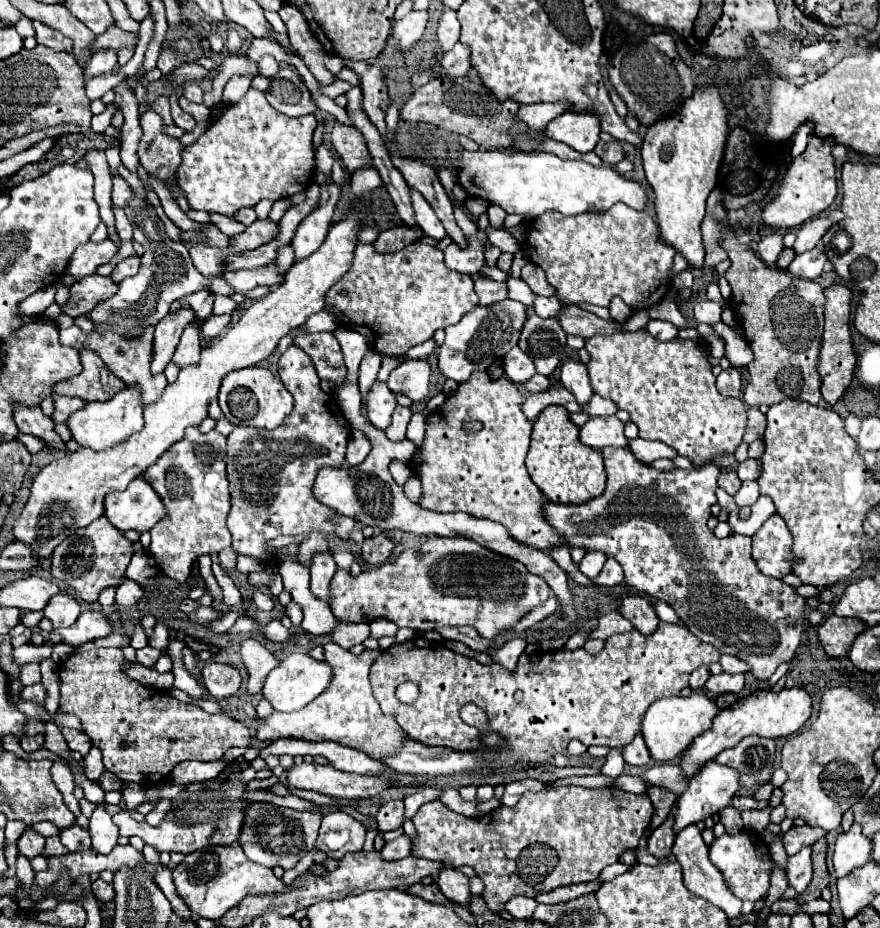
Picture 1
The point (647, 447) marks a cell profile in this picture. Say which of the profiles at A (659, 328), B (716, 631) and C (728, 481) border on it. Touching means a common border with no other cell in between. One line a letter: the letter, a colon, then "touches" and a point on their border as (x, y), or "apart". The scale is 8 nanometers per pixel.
A: apart
B: touches (636, 458)
C: apart

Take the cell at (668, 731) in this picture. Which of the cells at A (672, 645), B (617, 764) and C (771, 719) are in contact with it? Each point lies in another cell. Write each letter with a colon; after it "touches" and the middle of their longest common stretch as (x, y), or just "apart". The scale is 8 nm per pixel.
A: touches (651, 705)
B: apart
C: touches (700, 734)

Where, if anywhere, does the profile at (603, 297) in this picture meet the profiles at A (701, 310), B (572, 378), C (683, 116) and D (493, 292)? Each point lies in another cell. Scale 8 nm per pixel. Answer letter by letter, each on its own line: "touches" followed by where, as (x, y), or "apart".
A: apart
B: apart
C: touches (663, 239)
D: apart

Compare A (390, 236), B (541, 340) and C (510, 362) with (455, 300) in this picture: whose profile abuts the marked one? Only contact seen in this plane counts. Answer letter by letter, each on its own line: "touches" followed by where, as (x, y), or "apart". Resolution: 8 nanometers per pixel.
A: touches (393, 251)
B: apart
C: apart

